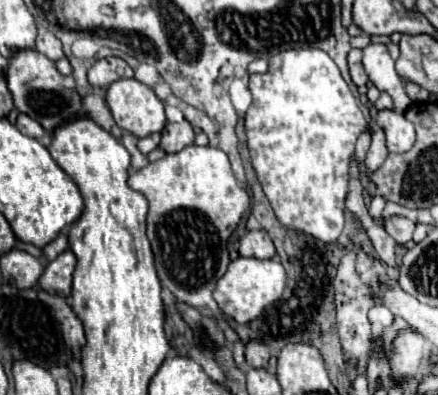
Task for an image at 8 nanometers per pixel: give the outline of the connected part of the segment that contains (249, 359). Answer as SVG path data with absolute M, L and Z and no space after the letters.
M250 341L246 345L246 363L256 367L256 369L264 369L268 367L268 359L270 359L270 349L264 343L258 341Z

